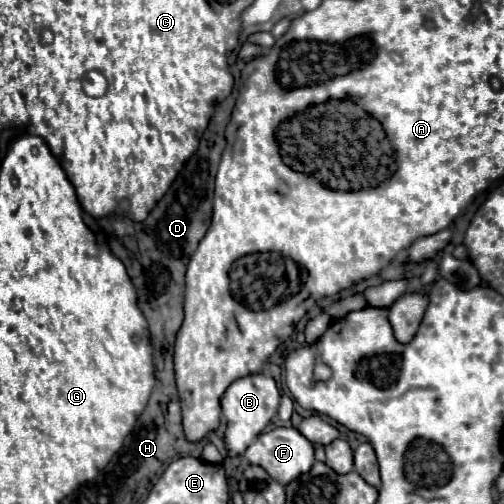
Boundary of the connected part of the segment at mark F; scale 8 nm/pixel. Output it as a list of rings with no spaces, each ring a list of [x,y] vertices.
[[[275,427],[267,433],[259,433],[243,455],[251,465],[267,469],[267,473],[271,473],[271,477],[275,477],[275,481],[279,481],[281,485],[295,481],[299,475],[307,473],[315,463],[311,441],[307,441],[295,427]]]

